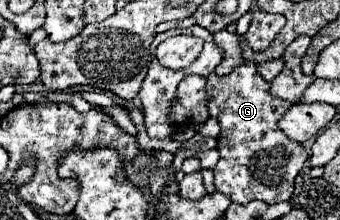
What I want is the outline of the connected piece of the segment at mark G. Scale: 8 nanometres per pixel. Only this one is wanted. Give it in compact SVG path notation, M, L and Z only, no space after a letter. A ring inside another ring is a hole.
M250 61L238 65L238 69L224 77L210 73L206 77L206 97L210 99L210 115L220 123L220 161L214 169L216 189L234 203L250 203L256 199L264 203L290 201L294 179L308 159L306 149L278 129L282 111L290 109L292 103L274 97L270 83L262 79L256 63Z

